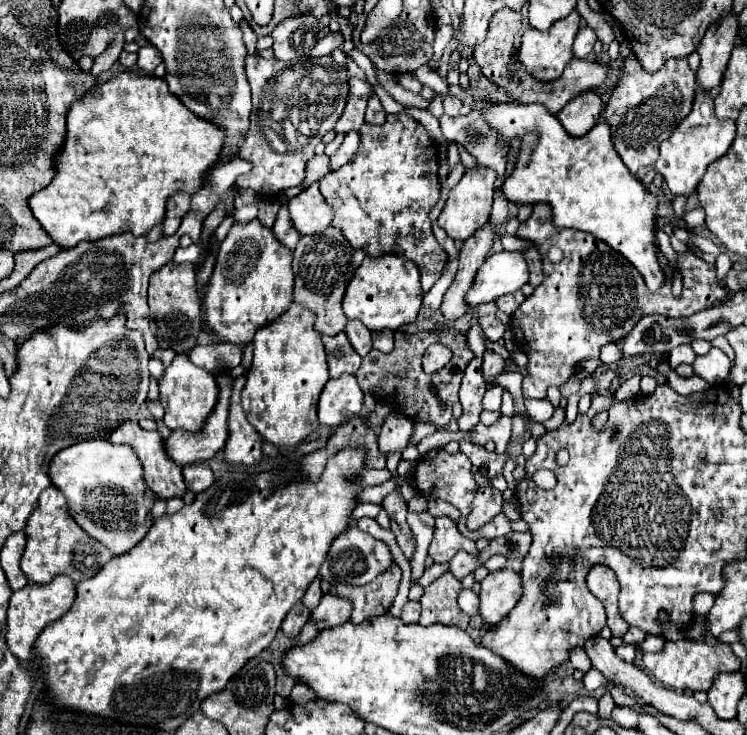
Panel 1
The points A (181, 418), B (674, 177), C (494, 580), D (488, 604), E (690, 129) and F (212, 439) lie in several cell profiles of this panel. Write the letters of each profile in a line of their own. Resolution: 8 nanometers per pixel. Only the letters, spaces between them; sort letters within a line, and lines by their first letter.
A
B E
C D
F

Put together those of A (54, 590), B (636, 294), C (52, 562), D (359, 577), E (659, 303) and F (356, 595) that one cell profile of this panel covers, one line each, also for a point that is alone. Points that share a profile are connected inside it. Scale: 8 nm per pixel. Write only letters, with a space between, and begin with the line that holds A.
A
B E
C
D
F

